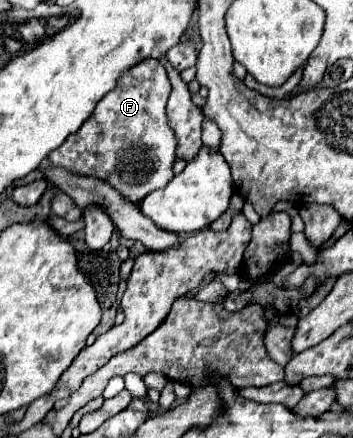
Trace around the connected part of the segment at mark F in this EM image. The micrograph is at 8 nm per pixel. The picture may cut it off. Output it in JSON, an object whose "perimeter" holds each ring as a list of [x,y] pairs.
{"perimeter":[[[144,59],[120,77],[116,89],[104,95],[90,119],[72,133],[48,161],[78,175],[90,175],[112,181],[116,175],[116,191],[136,203],[150,191],[164,187],[172,175],[176,137],[166,123],[166,101],[170,95],[170,79],[164,65],[156,59]]]}

